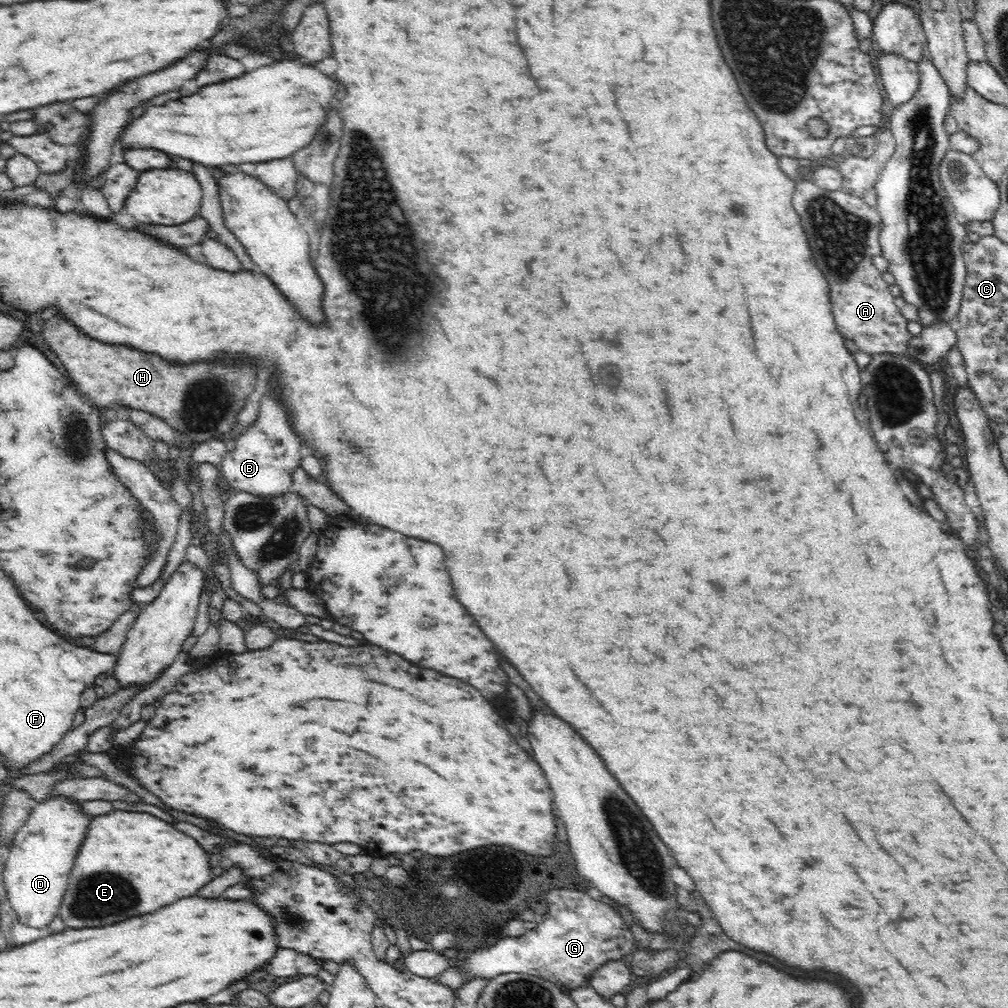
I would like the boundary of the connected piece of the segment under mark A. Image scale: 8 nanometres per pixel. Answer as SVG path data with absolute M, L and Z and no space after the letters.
M800 180L794 186L793 208L802 218L814 260L828 278L832 316L840 334L868 354L906 354L913 338L906 329L908 319L898 311L889 284L872 261L874 256L882 255L882 221L877 208L870 208L864 199L843 189L832 192L804 182Z

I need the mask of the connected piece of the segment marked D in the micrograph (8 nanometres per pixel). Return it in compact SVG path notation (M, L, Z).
M53 796L34 806L26 824L16 834L15 843L2 854L1 882L5 902L16 920L32 928L50 926L50 920L54 920L59 901L68 888L68 878L80 844L87 838L90 820L92 815L82 811L80 801L68 797Z

